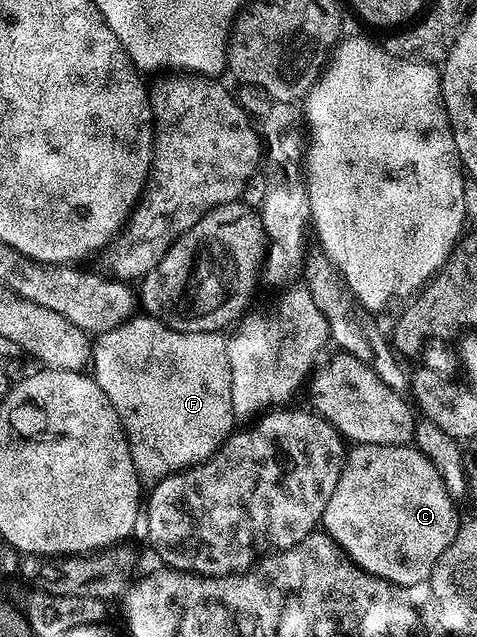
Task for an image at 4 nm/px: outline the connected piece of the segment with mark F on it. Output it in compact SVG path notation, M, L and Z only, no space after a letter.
M146 313L132 314L126 322L103 332L94 340L93 377L97 385L105 389L105 397L113 401L113 409L117 409L117 417L127 434L133 465L140 480L158 481L208 459L236 430L237 416L233 409L227 341L228 336L217 331L174 331L162 319L152 319Z

